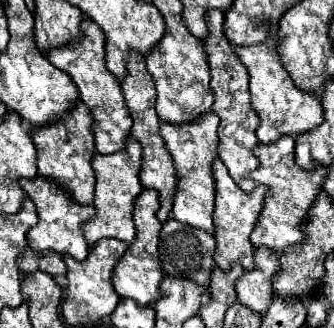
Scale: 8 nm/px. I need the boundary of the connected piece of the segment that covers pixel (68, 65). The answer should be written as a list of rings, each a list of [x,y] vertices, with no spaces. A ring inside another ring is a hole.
[[[89,19],[83,21],[81,25],[85,29],[81,43],[75,43],[73,47],[63,47],[61,51],[49,51],[47,59],[73,79],[73,83],[79,89],[81,101],[91,111],[91,115],[95,119],[93,131],[95,131],[97,153],[111,155],[111,153],[121,151],[127,145],[129,133],[131,133],[131,115],[129,115],[125,99],[123,99],[121,83],[105,67],[105,33],[97,25],[93,25],[93,21],[89,21]]]

